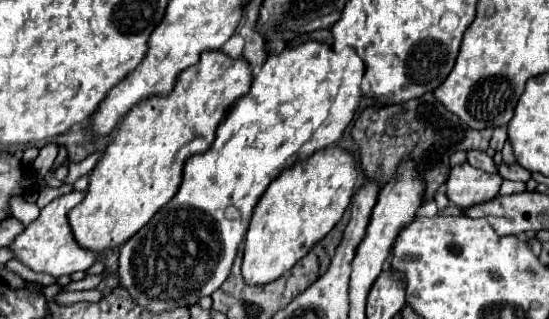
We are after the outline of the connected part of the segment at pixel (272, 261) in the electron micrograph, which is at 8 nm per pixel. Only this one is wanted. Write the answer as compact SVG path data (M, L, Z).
M326 147L276 177L254 207L244 239L242 277L246 285L266 285L290 271L344 215L356 185L354 159L348 151Z

